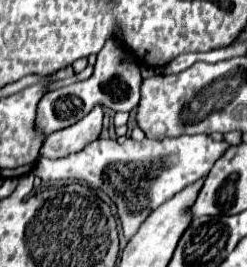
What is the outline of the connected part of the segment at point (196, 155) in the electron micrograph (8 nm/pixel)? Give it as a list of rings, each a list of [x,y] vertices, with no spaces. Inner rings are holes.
[[[207,134],[195,136],[179,136],[165,140],[141,140],[135,142],[127,138],[123,144],[117,140],[97,138],[93,144],[83,148],[77,156],[67,156],[63,160],[47,160],[39,158],[33,170],[45,182],[55,180],[81,180],[91,188],[103,190],[119,208],[117,216],[123,224],[123,234],[129,240],[143,220],[153,212],[153,208],[167,202],[171,196],[181,192],[187,184],[207,176],[213,164],[227,152],[229,142],[213,140]]]

